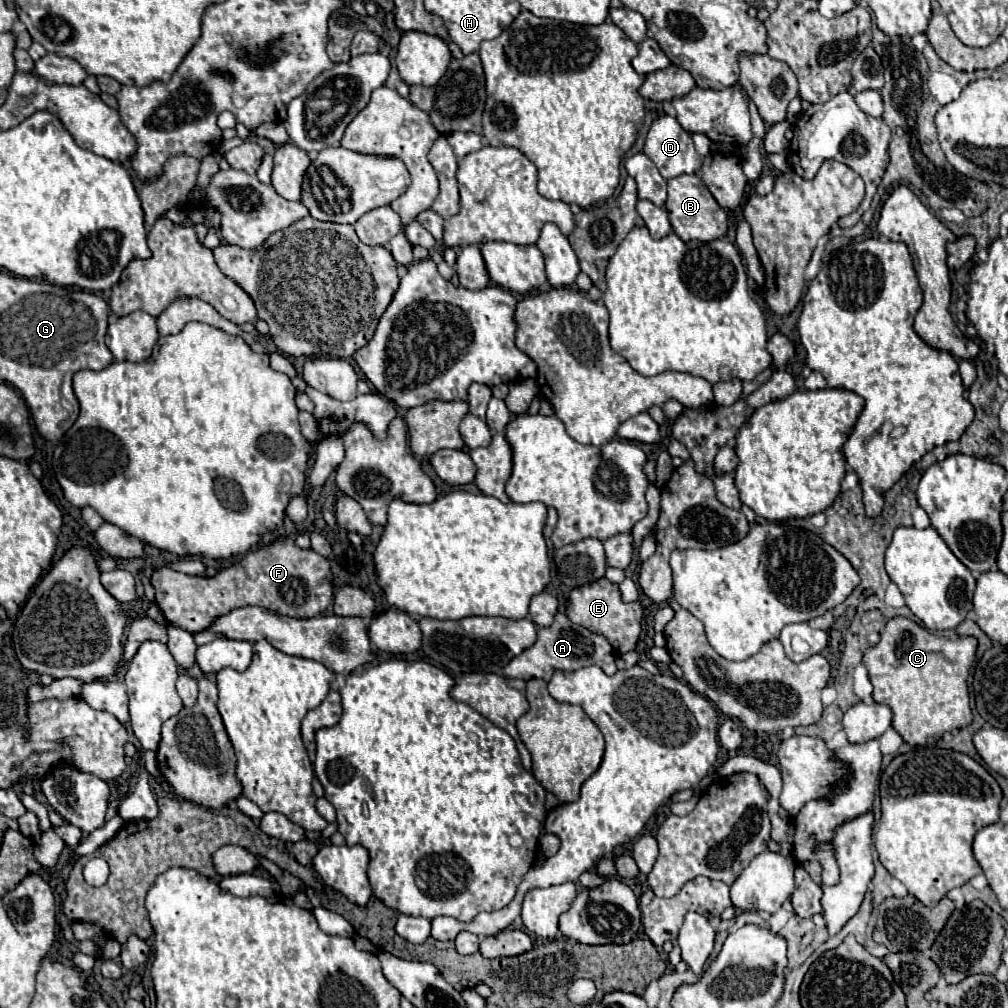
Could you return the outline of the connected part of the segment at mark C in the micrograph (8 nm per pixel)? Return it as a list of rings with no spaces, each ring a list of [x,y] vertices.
[[[894,617],[886,623],[880,641],[866,651],[862,663],[866,665],[870,681],[874,685],[874,693],[872,693],[874,701],[890,705],[894,713],[892,727],[902,735],[906,743],[926,745],[928,739],[932,737],[938,739],[952,729],[960,729],[972,723],[974,717],[970,711],[968,673],[976,659],[976,645],[978,641],[974,637],[958,637],[958,639],[940,637],[906,617]]]

